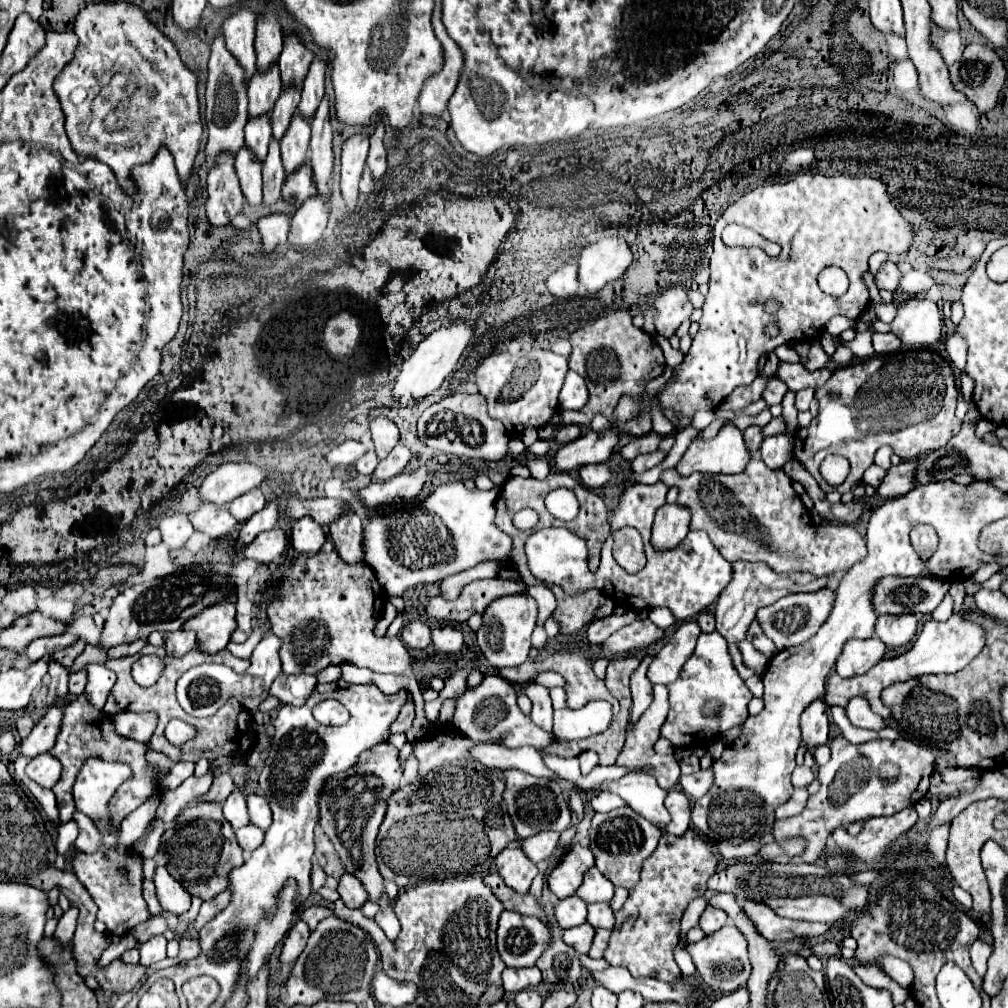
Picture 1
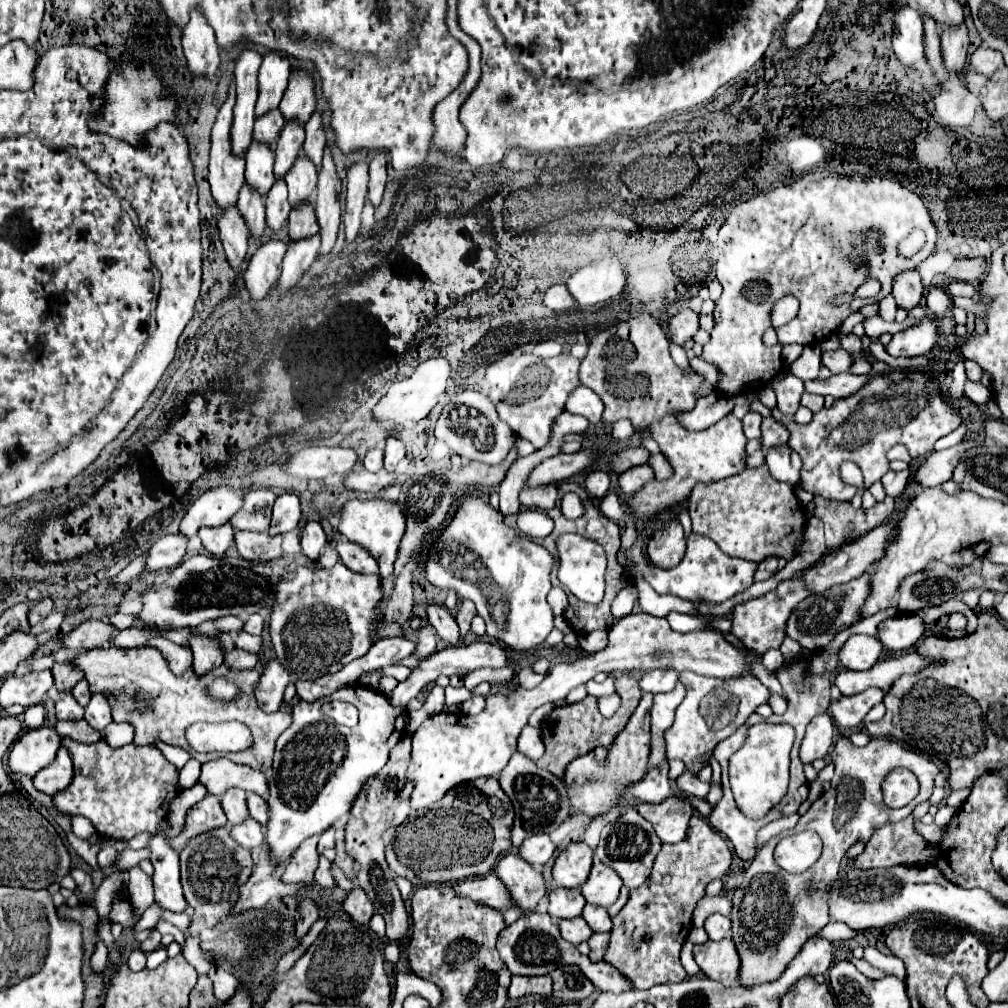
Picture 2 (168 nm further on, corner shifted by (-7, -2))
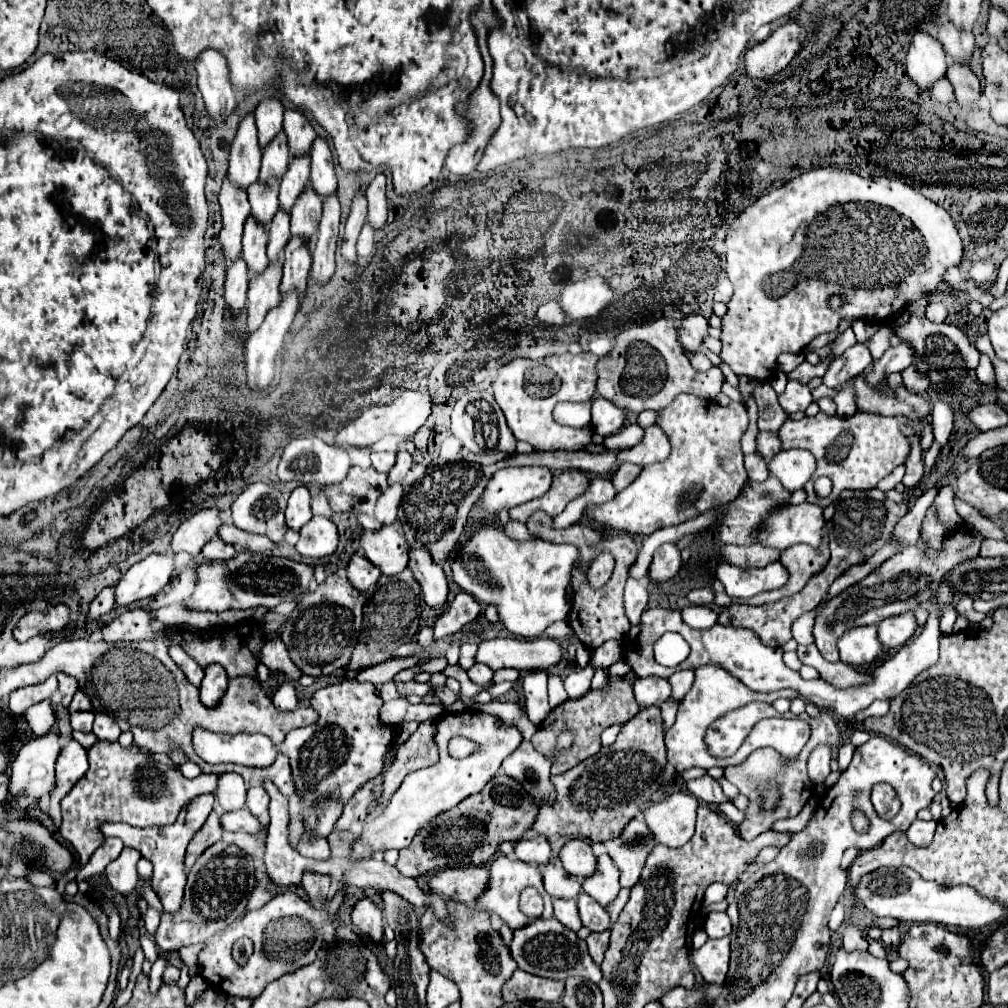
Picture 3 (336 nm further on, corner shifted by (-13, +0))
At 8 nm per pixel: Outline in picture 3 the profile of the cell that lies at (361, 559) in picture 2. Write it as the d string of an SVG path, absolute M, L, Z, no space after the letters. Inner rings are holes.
M356 552L346 568L348 572L348 582L358 590L358 592L368 592L370 588L374 588L374 584L380 578L380 568L374 568L374 564L370 564L366 560L364 554Z

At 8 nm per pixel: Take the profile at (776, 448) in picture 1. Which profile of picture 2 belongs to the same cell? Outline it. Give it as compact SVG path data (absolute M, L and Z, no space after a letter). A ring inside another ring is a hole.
M788 444L768 448L766 464L770 468L770 474L776 480L782 480L782 482L788 482L788 484L794 484L794 486L798 484L802 460Z

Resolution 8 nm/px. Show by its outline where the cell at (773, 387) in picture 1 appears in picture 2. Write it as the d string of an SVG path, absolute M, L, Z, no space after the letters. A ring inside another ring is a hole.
M786 376L784 380L774 380L772 388L778 398L778 410L784 416L794 416L800 406L800 394L804 392L804 384L796 376Z

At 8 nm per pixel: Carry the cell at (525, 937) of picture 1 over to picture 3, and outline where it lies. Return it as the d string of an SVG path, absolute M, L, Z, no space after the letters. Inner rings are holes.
M538 918L532 924L518 928L512 940L512 958L516 960L520 970L536 976L544 976L544 978L566 980L570 976L578 976L578 978L592 980L596 984L602 980L602 970L598 964L594 964L594 960L590 960L586 942L580 940L576 932L562 926L556 918L550 918L550 920Z

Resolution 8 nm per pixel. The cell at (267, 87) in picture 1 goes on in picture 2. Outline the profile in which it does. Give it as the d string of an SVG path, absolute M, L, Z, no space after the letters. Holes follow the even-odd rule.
M274 108L274 110L270 110L270 112L256 118L256 122L254 122L254 138L272 144L278 138L282 126L284 126L284 116L280 114L278 108Z

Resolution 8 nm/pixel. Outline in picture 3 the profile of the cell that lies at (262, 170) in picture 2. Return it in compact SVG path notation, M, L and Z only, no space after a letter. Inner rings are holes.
M278 182L270 184L270 188L262 188L262 184L252 184L248 188L248 200L252 204L252 218L256 224L268 226L274 214L278 212Z

